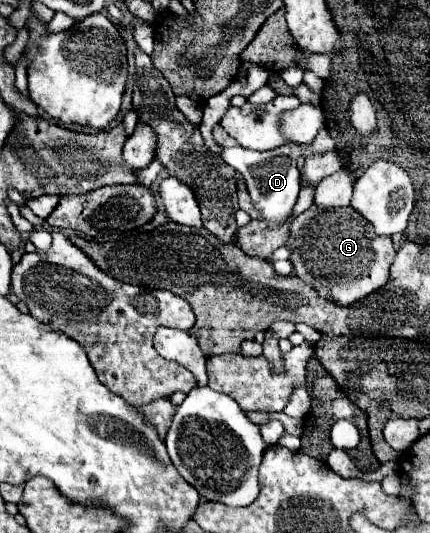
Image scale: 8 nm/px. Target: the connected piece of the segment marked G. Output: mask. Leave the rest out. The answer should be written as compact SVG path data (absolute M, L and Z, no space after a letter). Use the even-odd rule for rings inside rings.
M312 205L292 219L288 249L292 249L290 261L294 273L302 281L314 285L318 295L344 307L386 285L388 269L396 255L392 239L376 235L374 227L352 207L324 211Z

